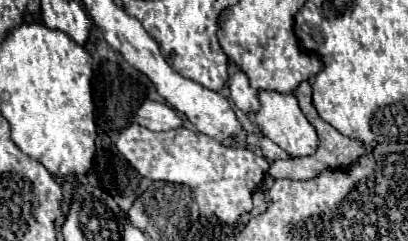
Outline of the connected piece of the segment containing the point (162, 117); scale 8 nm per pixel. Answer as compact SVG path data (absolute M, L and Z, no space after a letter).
M146 100L134 114L134 120L140 126L146 126L148 130L172 130L172 128L182 128L182 118L180 114L162 102Z

